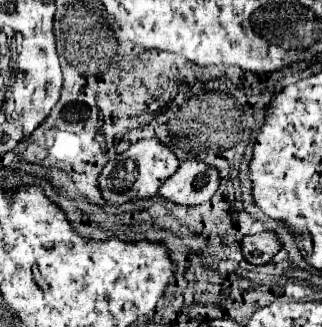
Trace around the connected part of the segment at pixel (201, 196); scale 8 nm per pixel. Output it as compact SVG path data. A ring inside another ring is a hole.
M188 160L182 162L176 174L172 174L160 186L158 194L176 204L196 206L208 202L216 194L220 180L222 180L220 172L212 164L200 160Z

